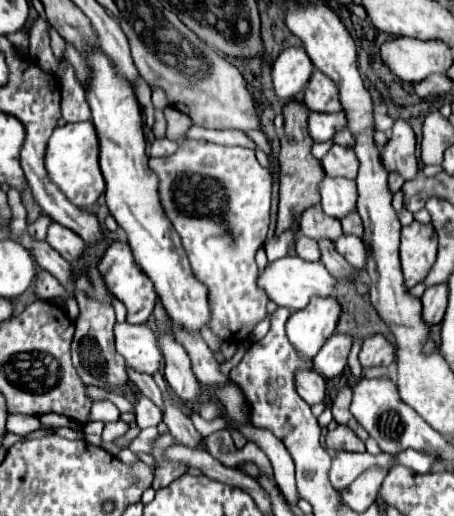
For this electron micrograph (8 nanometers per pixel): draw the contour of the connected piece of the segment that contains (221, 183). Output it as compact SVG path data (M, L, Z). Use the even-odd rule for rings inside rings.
M184 140L178 144L178 150L166 158L150 158L150 168L156 172L160 184L158 194L162 208L172 222L174 230L182 238L184 250L192 264L194 276L208 286L210 306L212 306L212 322L210 330L228 340L228 342L244 342L254 326L266 316L268 296L258 286L260 270L256 268L254 256L264 244L268 224L270 224L270 192L272 178L270 170L260 166L254 156L254 150L240 146L220 146L204 140ZM200 212L224 212L222 218L200 216Z

